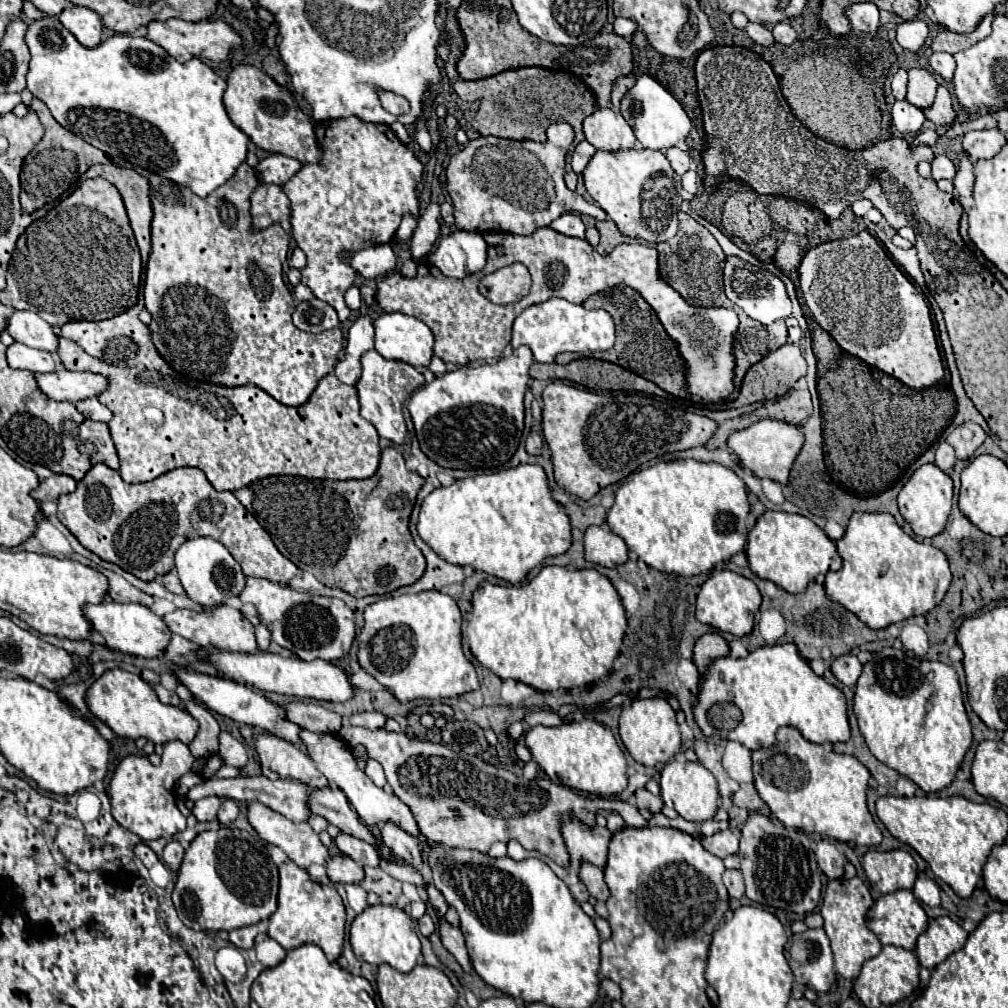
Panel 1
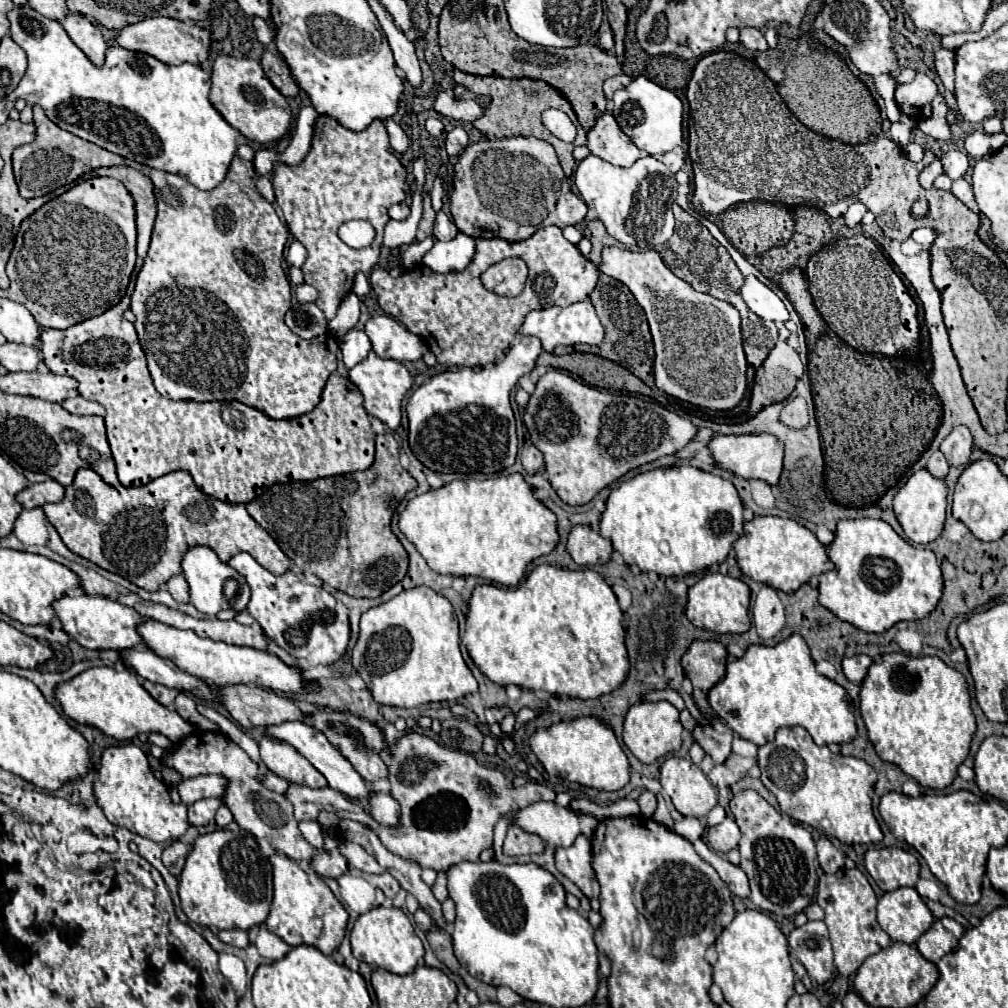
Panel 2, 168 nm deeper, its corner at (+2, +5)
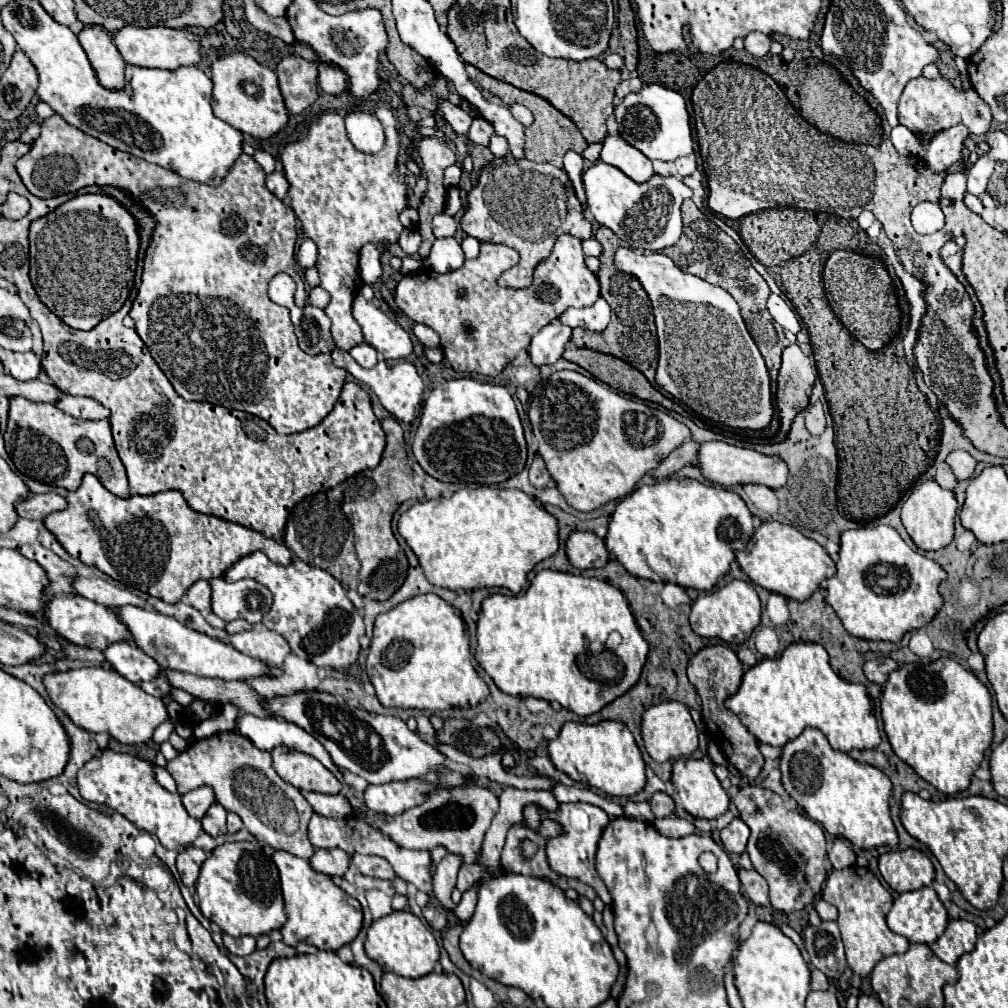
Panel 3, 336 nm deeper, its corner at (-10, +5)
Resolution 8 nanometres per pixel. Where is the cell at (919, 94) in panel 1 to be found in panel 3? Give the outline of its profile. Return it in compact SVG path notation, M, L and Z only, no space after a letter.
M923 76L909 80L901 100L899 100L899 122L907 128L911 128L915 134L919 134L919 138L923 140L923 144L927 144L927 140L945 128L951 128L959 122L963 122L971 134L985 134L989 130L991 124L991 114L989 108L983 100L979 100L979 96L975 96L973 90L969 92L961 92L957 90L951 82L947 82L945 78L937 78L937 80L927 80Z

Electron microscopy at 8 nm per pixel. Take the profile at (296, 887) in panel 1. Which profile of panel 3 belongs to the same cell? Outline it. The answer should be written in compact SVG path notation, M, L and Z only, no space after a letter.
M275 852L273 862L279 868L281 890L285 898L285 914L287 922L281 928L283 942L289 946L297 946L299 942L307 942L317 946L319 950L337 952L341 946L351 944L361 930L363 912L361 904L345 894L327 874L315 872L311 864L299 856L291 856L289 852Z

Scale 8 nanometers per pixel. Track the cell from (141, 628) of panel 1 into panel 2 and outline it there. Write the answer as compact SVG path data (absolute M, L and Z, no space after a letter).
M63 596L55 600L53 604L55 616L61 620L63 630L83 648L89 650L125 650L133 648L141 642L141 636L137 634L137 624L143 622L143 618L129 606L119 604L117 600L103 598L103 596Z

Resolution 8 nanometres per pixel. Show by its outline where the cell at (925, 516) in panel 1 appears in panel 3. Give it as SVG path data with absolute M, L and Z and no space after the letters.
M927 480L917 486L905 500L901 520L911 540L921 550L941 550L953 540L953 520L957 514L957 500L951 490L943 490L935 480Z

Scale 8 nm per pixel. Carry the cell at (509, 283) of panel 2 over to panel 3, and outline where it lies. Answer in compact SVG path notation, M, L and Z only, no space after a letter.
M511 154L493 158L481 168L479 182L469 190L467 202L467 210L461 218L461 228L465 234L481 242L507 244L519 252L519 262L503 272L501 280L497 280L497 284L505 288L517 290L531 286L535 266L539 260L549 256L559 232L567 232L579 240L587 240L593 234L591 222L575 196L567 172L549 162L539 164L527 158L515 158Z

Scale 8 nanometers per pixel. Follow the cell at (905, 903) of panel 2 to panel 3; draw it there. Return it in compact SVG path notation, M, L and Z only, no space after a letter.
M931 886L903 892L887 914L893 932L919 944L935 942L945 932L947 922L947 910Z

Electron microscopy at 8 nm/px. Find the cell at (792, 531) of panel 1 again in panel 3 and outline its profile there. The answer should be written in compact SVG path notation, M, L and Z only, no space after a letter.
M763 522L755 530L747 548L743 552L737 552L737 562L755 584L795 600L807 600L823 580L831 578L837 572L835 562L819 542L781 522Z

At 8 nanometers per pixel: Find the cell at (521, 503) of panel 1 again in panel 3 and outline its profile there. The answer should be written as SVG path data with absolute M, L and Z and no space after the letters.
M497 486L461 488L451 498L415 502L407 512L401 514L397 528L411 550L417 554L419 564L431 584L439 584L451 590L499 586L517 594L527 584L527 574L533 570L533 566L559 550L557 518L545 512L545 508L523 490L507 490Z

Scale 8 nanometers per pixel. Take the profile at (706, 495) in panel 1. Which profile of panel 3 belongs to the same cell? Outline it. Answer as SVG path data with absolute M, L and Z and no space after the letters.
M665 478L651 486L639 486L617 502L605 544L607 550L617 556L617 562L621 562L633 576L653 582L673 582L685 588L709 590L727 574L729 564L735 560L735 552L743 550L751 540L755 532L751 522L753 514L737 492L721 486L701 484L691 478Z

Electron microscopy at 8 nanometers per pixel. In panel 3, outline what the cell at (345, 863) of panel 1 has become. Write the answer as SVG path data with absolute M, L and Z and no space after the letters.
M331 848L331 850L315 850L309 862L317 872L323 872L327 876L343 876L349 868L349 860L351 858L347 852L343 852L341 848Z

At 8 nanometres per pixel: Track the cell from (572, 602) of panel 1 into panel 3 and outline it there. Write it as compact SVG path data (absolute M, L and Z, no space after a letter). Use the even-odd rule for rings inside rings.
M541 570L541 572L537 572L535 580L533 580L533 582L529 584L529 588L527 588L525 592L521 592L521 594L511 594L511 596L507 596L507 594L497 592L497 594L487 596L487 598L483 600L483 606L481 606L481 612L479 612L479 620L477 620L477 648L475 648L475 660L477 660L477 662L481 664L481 668L495 680L495 684L499 686L501 692L513 694L513 696L521 696L521 698L533 696L533 698L543 698L543 700L547 700L547 702L559 702L561 706L573 710L573 712L579 714L579 716L589 716L589 714L593 714L593 712L599 712L605 704L613 702L615 698L619 698L621 694L625 694L635 682L638 682L647 659L647 650L649 650L649 646L647 646L647 642L643 640L641 630L639 630L639 626L637 626L637 622L635 622L635 618L633 618L633 614L631 614L631 610L629 610L629 604L627 604L625 596L623 596L623 592L621 592L619 588L615 588L615 586L611 586L609 582L599 580L599 578L585 578L585 576L575 576L575 574L557 572L557 570ZM611 632L619 632L619 634L621 634L621 644L619 644L617 650L613 650L613 656L611 656L611 652L603 652L603 650L605 650L605 642L607 642L607 638L609 638ZM583 652L595 652L595 654L597 654L597 652L603 652L603 656L583 656L583 668L587 668L587 672L591 672L591 676L599 676L599 680L609 680L609 682L599 682L599 680L587 678L587 676L579 670L579 666L577 666L577 656L583 654Z

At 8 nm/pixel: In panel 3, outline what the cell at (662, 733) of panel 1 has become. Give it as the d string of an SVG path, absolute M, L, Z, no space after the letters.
M661 702L647 708L641 722L641 734L645 750L655 762L667 762L667 760L677 760L679 756L691 756L699 746L697 726L689 714L689 708L681 702Z

